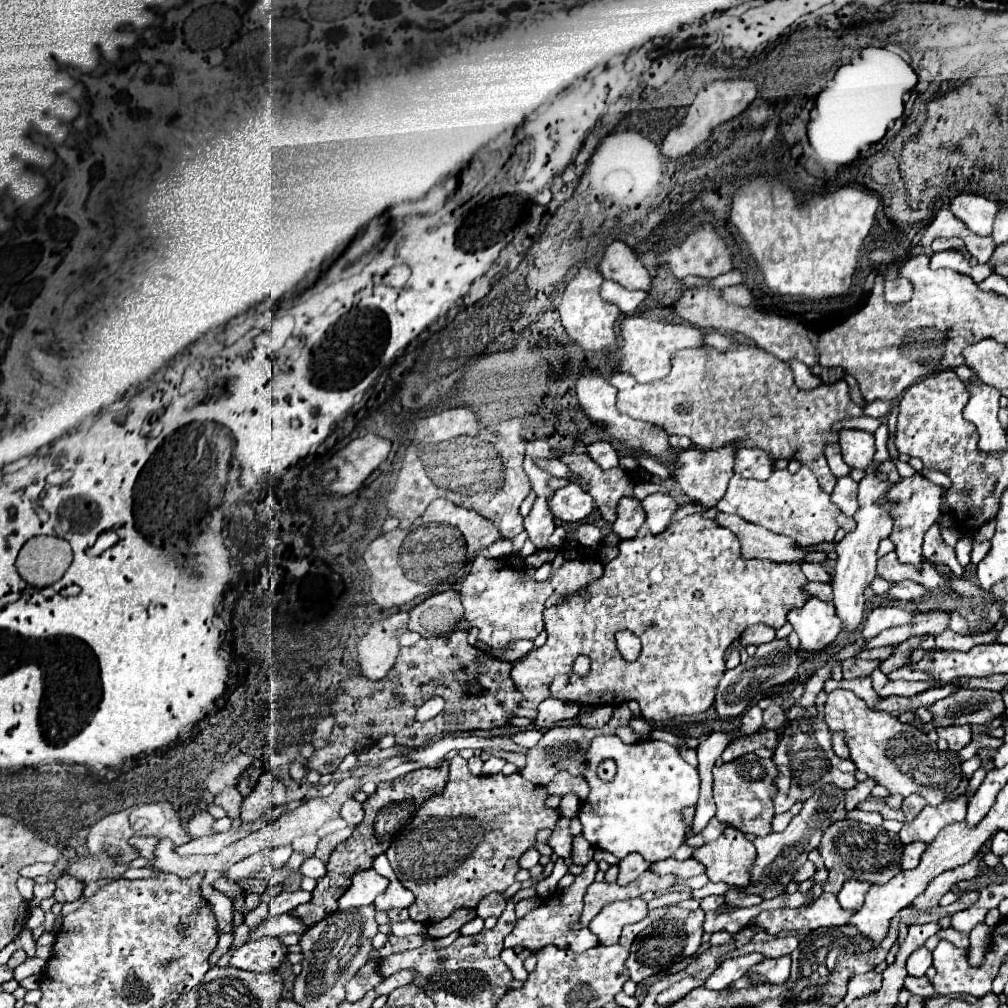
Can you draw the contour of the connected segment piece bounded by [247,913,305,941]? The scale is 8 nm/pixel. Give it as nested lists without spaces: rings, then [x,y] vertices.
[[[285,913],[285,915],[267,917],[259,927],[249,931],[249,939],[247,941],[257,941],[261,937],[277,937],[277,935],[285,935],[285,933],[303,935],[303,931],[305,931],[303,921],[291,917],[289,913]]]

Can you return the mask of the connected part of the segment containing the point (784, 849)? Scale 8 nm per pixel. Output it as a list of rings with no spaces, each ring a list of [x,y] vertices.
[[[825,785],[825,787],[817,789],[813,793],[813,797],[809,797],[803,803],[801,813],[789,823],[789,827],[783,833],[771,833],[767,837],[757,837],[755,839],[757,861],[755,861],[753,869],[751,869],[751,885],[745,889],[747,893],[761,895],[773,883],[789,885],[789,881],[793,879],[795,871],[805,863],[805,859],[807,859],[805,855],[819,845],[825,827],[829,827],[835,821],[845,817],[847,811],[845,811],[845,797],[843,797],[843,793],[845,791],[835,787],[835,785]]]

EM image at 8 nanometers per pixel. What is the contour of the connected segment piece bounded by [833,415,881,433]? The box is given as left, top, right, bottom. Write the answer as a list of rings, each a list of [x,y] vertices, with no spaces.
[[[861,415],[861,417],[849,417],[843,423],[837,423],[837,427],[833,427],[833,431],[839,431],[839,429],[861,429],[861,431],[871,431],[873,433],[879,425],[881,425],[881,419],[873,419],[873,417]]]

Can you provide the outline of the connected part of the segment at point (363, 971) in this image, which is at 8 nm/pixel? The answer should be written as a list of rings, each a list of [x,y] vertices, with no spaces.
[[[369,959],[357,971],[357,975],[347,983],[347,987],[345,987],[347,989],[347,1001],[351,1001],[351,1003],[359,1001],[367,991],[375,989],[383,981],[383,977],[377,975],[377,963],[381,963],[381,959]]]

